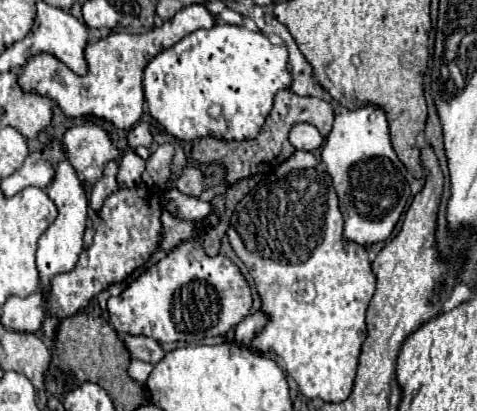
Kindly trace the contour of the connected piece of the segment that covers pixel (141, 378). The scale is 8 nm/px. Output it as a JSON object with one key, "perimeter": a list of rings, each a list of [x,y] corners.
{"perimeter":[[[132,359],[128,373],[130,373],[130,377],[134,377],[138,383],[146,383],[146,379],[148,379],[150,373],[152,373],[152,369],[154,369],[152,363],[144,363],[144,361]]]}

